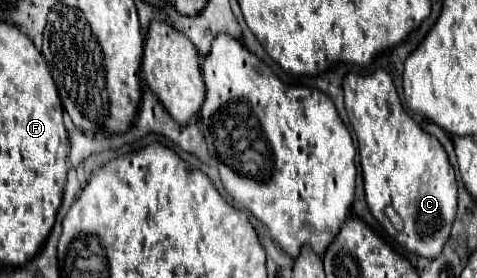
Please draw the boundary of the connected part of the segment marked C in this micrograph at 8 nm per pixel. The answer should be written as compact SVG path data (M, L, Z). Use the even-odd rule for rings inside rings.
M379 69L379 77L369 79L347 75L343 79L343 91L345 109L357 133L365 197L371 213L409 253L435 259L449 239L457 211L457 181L451 163L447 163L445 149L405 113L387 71ZM387 205L391 205L403 221L399 231L385 215Z

